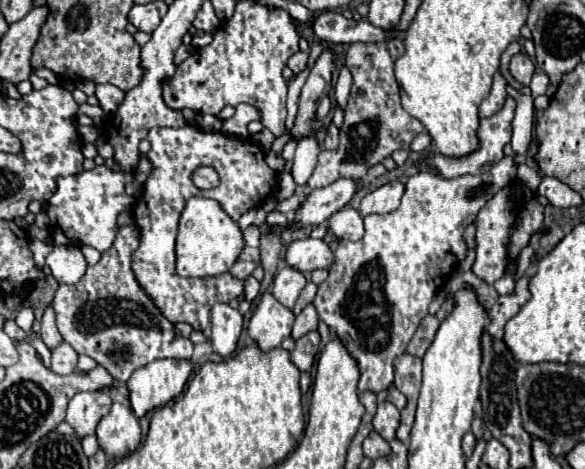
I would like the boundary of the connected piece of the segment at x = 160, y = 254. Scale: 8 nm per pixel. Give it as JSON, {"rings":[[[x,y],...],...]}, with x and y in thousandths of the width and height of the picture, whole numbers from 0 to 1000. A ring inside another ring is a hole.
{"rings":[[[320,264],[313,273],[258,273],[251,299],[258,303],[258,320],[248,328],[248,337],[258,345],[258,371],[248,388],[248,409],[238,418],[238,426],[231,431],[231,478],[241,490],[241,520],[238,529],[227,537],[227,580],[234,601],[248,614],[248,623],[262,635],[262,644],[272,652],[272,661],[282,670],[282,678],[296,691],[303,687],[323,687],[333,704],[354,708],[357,691],[361,691],[361,657],[371,644],[391,644],[402,640],[415,627],[419,614],[419,597],[402,593],[395,580],[385,580],[378,588],[361,588],[361,593],[309,593],[299,580],[299,507],[303,507],[303,478],[306,478],[306,461],[316,443],[316,431],[326,418],[350,418],[350,422],[364,422],[374,426],[381,448],[398,465],[409,469],[412,456],[419,456],[429,443],[439,443],[446,435],[453,435],[453,426],[460,426],[467,418],[467,405],[474,397],[474,367],[463,362],[453,341],[450,341],[450,320],[439,303],[432,303],[429,294],[415,299],[415,294],[402,294],[402,290],[385,290],[381,281],[347,281],[340,273],[333,273],[330,264]],[[337,354],[364,354],[374,367],[374,397],[361,401],[357,409],[330,409],[330,388],[326,388],[326,367]]]}

